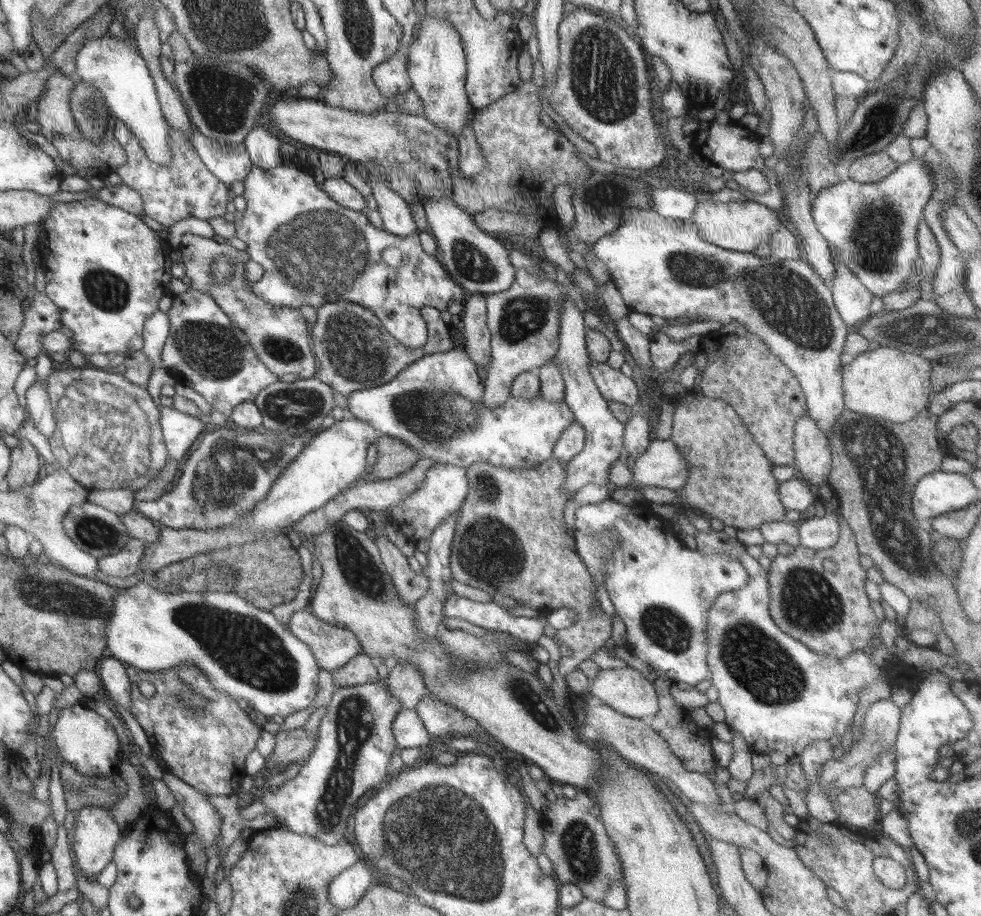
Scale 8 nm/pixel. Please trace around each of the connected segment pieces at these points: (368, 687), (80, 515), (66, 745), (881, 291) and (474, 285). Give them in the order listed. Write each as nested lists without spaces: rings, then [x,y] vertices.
[[[381,678],[378,682],[368,682],[366,685],[338,687],[326,708],[311,755],[294,778],[284,782],[275,792],[264,791],[263,803],[269,812],[275,814],[278,822],[292,832],[309,834],[328,846],[335,846],[347,835],[346,823],[358,804],[357,800],[368,790],[378,788],[378,784],[384,784],[391,771],[390,758],[397,749],[391,731],[392,723],[402,710],[402,705],[396,697],[390,695],[385,679]]]
[[[88,500],[84,504],[75,504],[69,508],[63,520],[63,529],[80,550],[95,556],[97,560],[120,552],[129,539],[128,529],[117,514]]]
[[[84,702],[60,711],[53,737],[56,751],[84,776],[98,776],[120,766],[121,746],[118,734],[106,718],[89,709]]]
[[[913,159],[898,165],[890,176],[880,182],[866,184],[848,179],[830,188],[823,188],[812,201],[812,217],[822,237],[829,244],[836,246],[837,257],[843,264],[874,296],[884,297],[894,290],[906,290],[902,289],[902,286],[906,286],[906,281],[912,276],[915,269],[914,260],[919,257],[917,227],[933,192],[933,178],[926,160]]]
[[[452,192],[450,197],[426,199],[423,207],[428,226],[438,243],[440,262],[444,262],[445,269],[467,295],[499,293],[514,282],[517,268],[510,262],[508,243],[478,228],[469,212],[454,202]]]

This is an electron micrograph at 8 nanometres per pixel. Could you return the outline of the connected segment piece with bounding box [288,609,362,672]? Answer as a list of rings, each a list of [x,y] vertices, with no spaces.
[[[308,609],[292,614],[288,631],[308,645],[321,669],[330,672],[362,653],[356,635],[347,629],[322,622]]]

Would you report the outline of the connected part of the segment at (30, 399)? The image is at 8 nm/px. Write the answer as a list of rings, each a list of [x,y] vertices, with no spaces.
[[[36,380],[26,391],[26,400],[35,428],[50,440],[57,434],[57,418],[46,388],[47,384]]]

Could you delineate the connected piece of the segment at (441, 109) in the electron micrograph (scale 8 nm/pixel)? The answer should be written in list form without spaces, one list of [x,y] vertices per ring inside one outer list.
[[[425,15],[418,36],[411,38],[407,71],[411,88],[422,99],[422,116],[458,138],[475,110],[465,92],[466,53],[453,24],[439,16]]]

